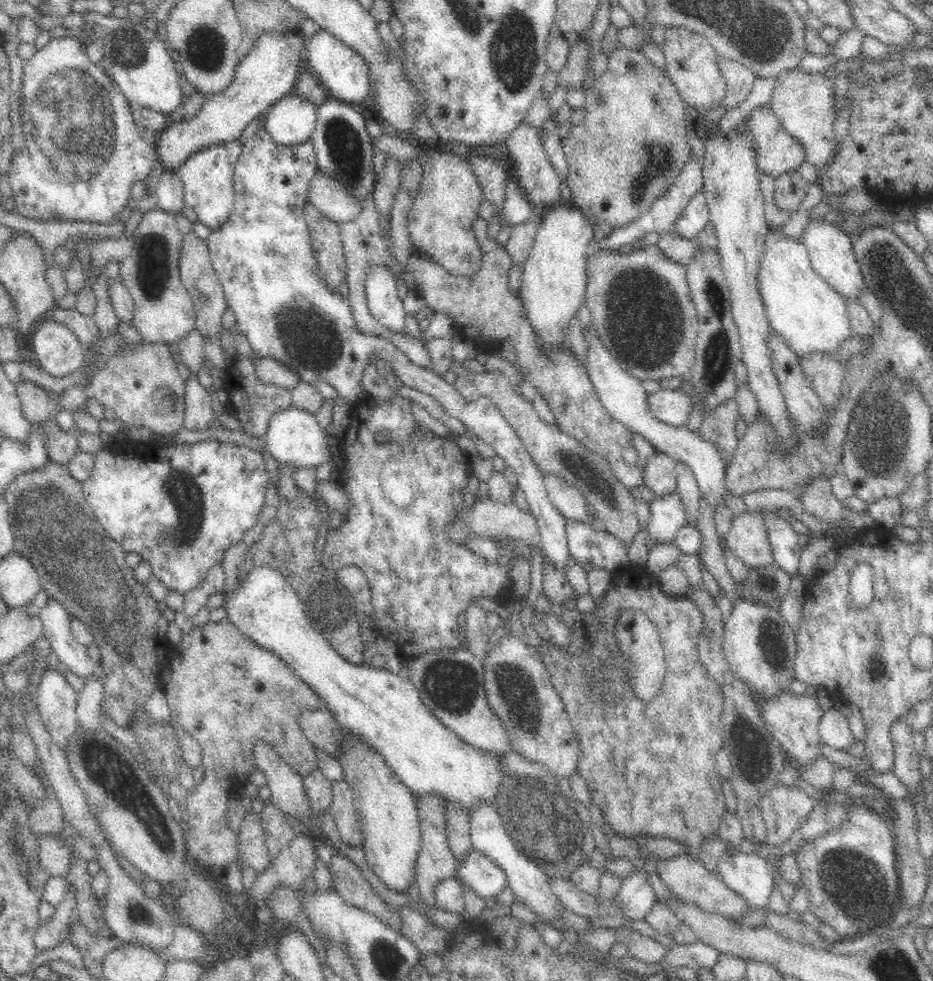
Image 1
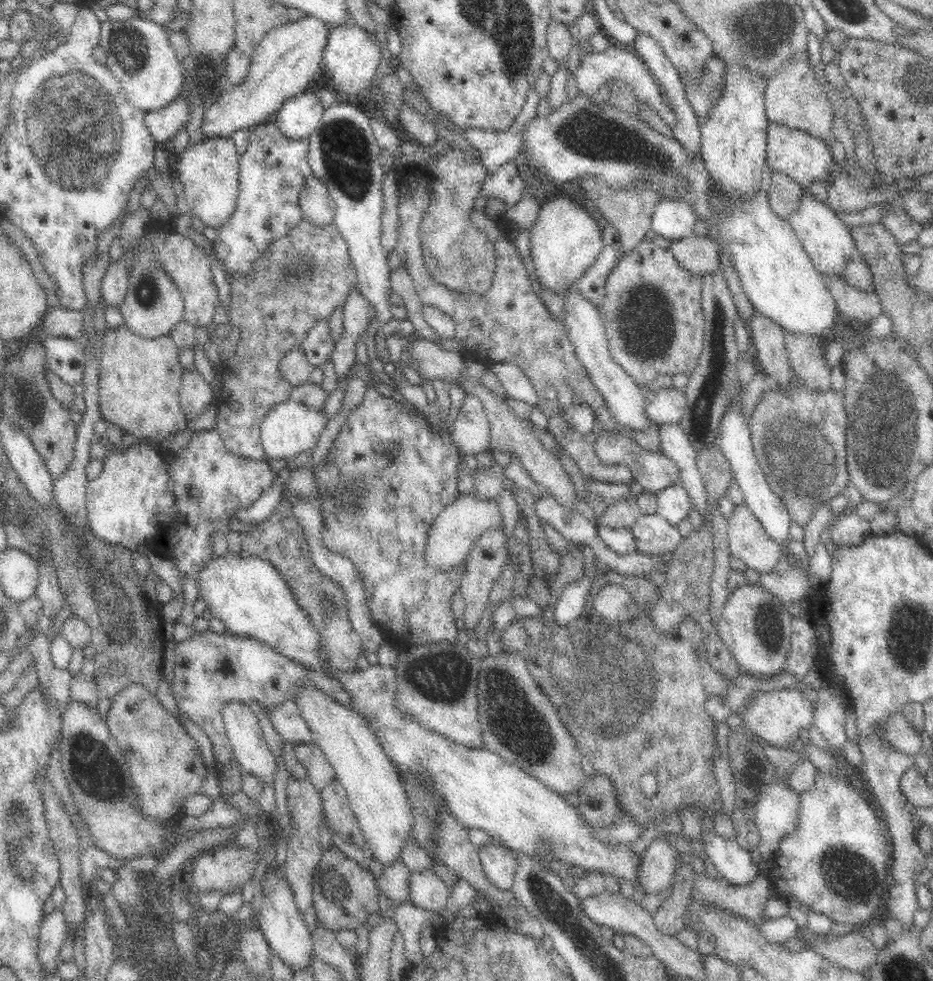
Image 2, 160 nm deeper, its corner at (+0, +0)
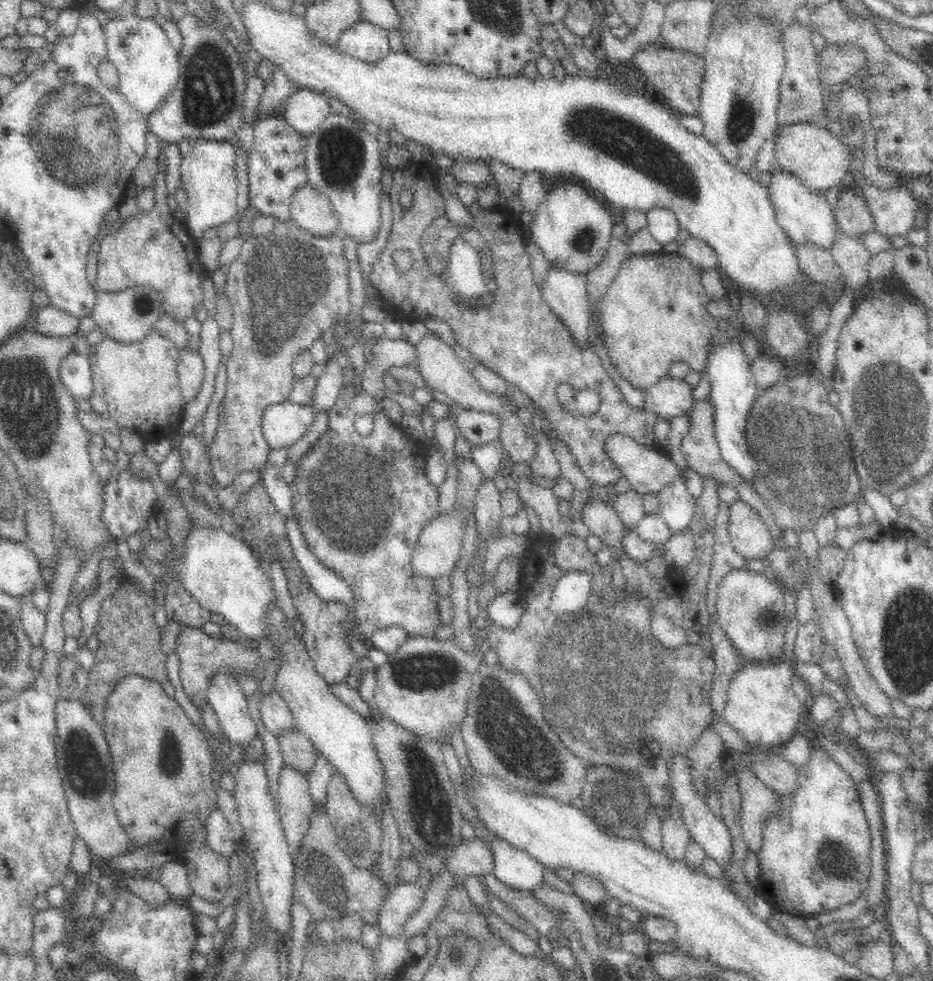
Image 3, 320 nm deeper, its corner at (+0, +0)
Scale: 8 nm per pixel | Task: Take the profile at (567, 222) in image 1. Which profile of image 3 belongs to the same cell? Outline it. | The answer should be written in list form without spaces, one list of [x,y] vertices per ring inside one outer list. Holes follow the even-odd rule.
[[[558,186],[544,194],[533,211],[530,237],[549,264],[570,272],[586,273],[607,255],[616,222],[606,208],[580,186]]]

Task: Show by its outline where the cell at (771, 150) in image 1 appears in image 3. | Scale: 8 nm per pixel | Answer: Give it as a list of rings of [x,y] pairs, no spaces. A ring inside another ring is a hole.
[[[792,123],[782,126],[776,139],[773,168],[790,172],[798,177],[816,194],[834,187],[844,187],[853,169],[853,148],[841,136],[828,130],[821,123]]]

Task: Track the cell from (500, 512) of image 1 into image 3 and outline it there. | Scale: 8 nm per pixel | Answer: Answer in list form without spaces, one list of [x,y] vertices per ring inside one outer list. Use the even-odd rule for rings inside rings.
[[[453,509],[446,516],[434,517],[422,529],[410,560],[414,575],[435,579],[452,572],[460,556],[464,532],[462,517]]]

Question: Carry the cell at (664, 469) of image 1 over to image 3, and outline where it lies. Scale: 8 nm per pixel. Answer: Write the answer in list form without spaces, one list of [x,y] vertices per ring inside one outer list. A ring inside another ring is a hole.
[[[614,436],[607,444],[607,452],[621,475],[628,480],[630,487],[642,496],[658,494],[660,489],[672,484],[679,475],[677,461],[656,450],[637,444],[628,436]]]

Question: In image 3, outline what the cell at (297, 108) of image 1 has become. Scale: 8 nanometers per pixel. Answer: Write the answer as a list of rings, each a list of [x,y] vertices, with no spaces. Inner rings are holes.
[[[308,89],[296,90],[285,105],[284,120],[304,136],[312,134],[333,112],[328,96]]]

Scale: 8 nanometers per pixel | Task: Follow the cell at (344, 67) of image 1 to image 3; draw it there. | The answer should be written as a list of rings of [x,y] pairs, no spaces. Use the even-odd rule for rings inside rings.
[[[361,21],[344,32],[336,45],[340,52],[372,63],[388,56],[391,51],[388,35],[382,28]]]

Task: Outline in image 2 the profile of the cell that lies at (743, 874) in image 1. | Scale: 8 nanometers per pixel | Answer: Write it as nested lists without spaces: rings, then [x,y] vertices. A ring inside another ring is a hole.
[[[716,830],[701,832],[700,843],[705,847],[708,861],[729,885],[748,885],[760,872],[754,867],[751,852],[741,848],[734,840],[722,837]]]

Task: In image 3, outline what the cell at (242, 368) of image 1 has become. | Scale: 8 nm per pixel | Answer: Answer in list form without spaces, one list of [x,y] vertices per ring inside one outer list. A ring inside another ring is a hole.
[[[290,220],[278,221],[272,231],[262,233],[261,236],[254,236],[246,239],[242,243],[238,256],[229,265],[227,283],[224,287],[227,291],[227,298],[229,299],[233,314],[233,323],[229,330],[233,348],[232,354],[230,354],[230,358],[228,358],[226,364],[226,369],[228,371],[228,381],[226,382],[227,390],[223,404],[219,409],[220,422],[218,431],[216,432],[216,438],[208,454],[211,473],[219,488],[233,484],[232,480],[235,479],[238,472],[241,473],[246,470],[257,469],[264,464],[264,462],[267,462],[271,449],[266,443],[261,430],[261,421],[263,420],[264,412],[270,405],[285,402],[289,398],[295,380],[292,368],[296,356],[298,356],[300,352],[309,349],[315,343],[315,340],[318,340],[335,321],[346,317],[350,310],[350,303],[348,303],[348,271],[346,268],[346,259],[344,259],[344,245],[342,241],[340,241],[338,234],[326,238],[310,236],[310,234],[298,228],[298,225]]]

